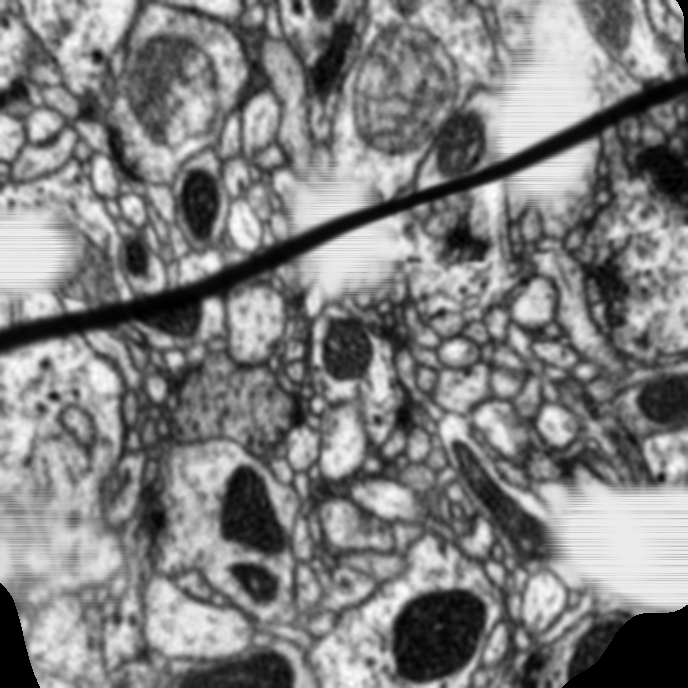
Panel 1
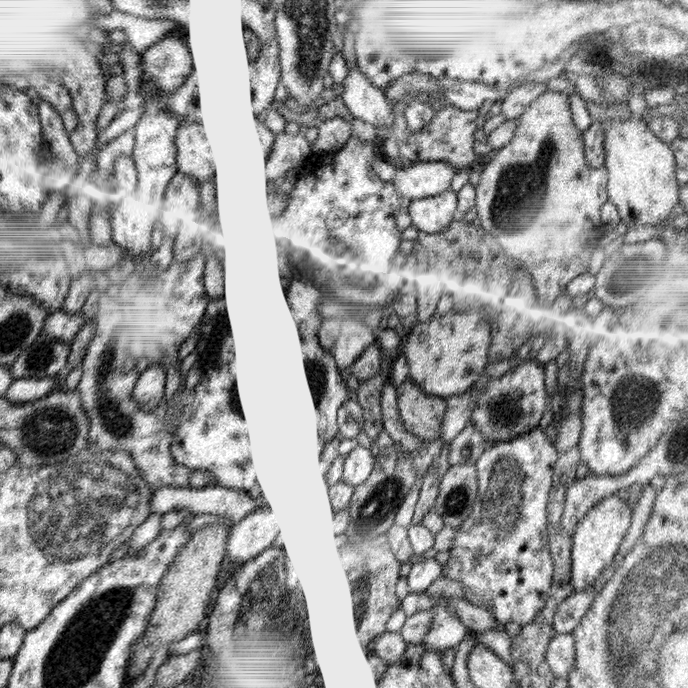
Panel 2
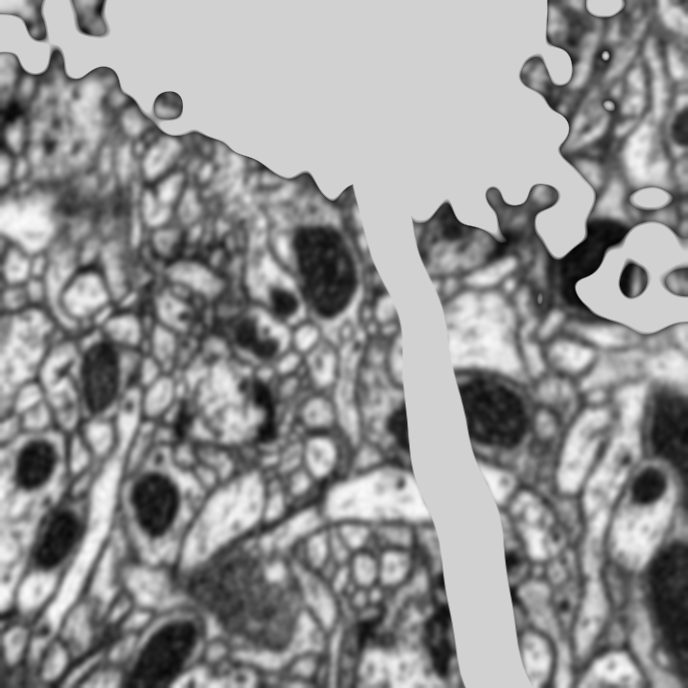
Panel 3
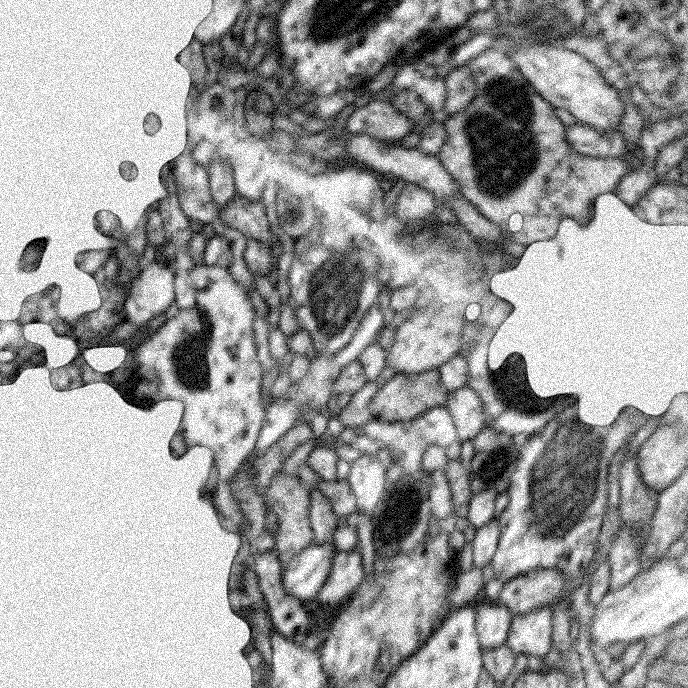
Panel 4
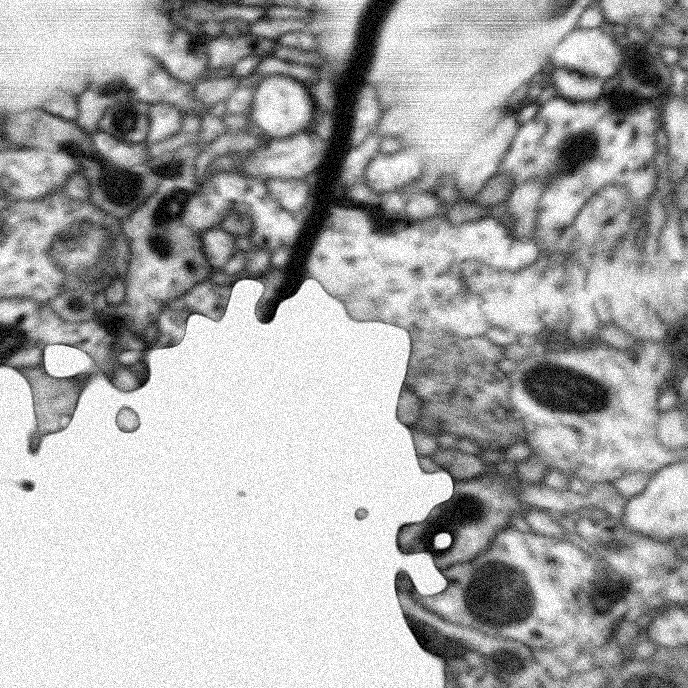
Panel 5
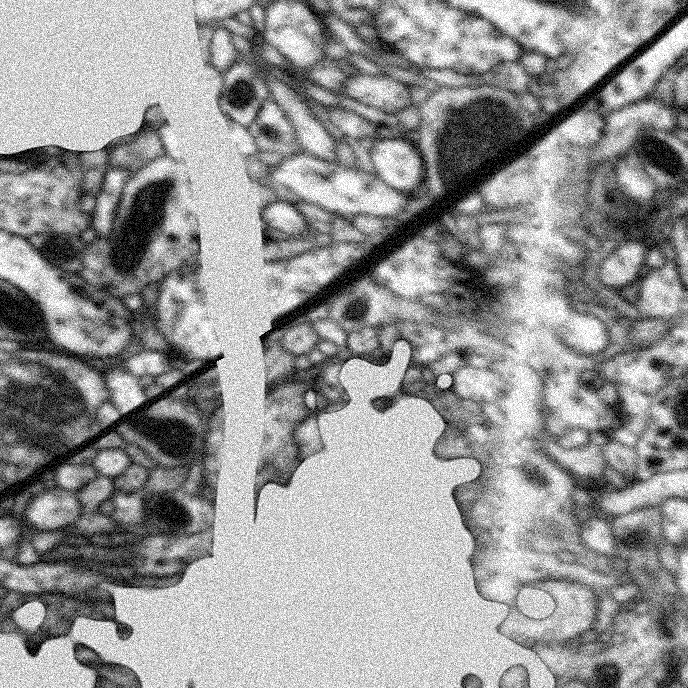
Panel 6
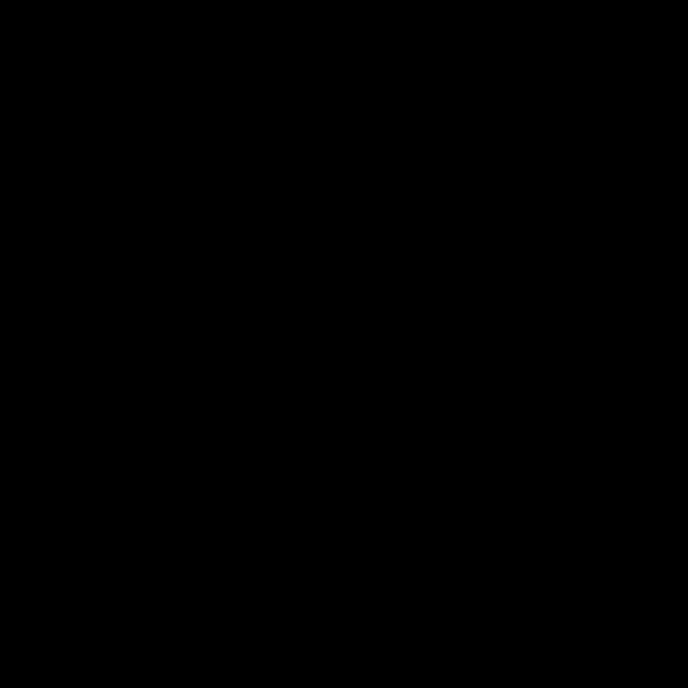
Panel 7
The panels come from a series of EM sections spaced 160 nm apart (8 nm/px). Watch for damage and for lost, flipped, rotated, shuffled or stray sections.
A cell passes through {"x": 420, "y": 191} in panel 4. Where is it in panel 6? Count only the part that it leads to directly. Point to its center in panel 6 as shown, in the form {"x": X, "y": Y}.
{"x": 480, "y": 385}

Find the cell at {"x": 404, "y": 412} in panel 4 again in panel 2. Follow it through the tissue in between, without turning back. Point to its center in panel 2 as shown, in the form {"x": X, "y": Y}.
{"x": 425, "y": 418}

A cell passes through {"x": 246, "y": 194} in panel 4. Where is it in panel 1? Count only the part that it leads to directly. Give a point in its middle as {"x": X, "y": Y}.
{"x": 527, "y": 531}

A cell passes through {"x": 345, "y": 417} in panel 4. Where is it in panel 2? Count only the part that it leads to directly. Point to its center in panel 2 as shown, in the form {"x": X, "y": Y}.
{"x": 369, "y": 396}

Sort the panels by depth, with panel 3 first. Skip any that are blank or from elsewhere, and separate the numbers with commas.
3, 6, 5, 2, 1, 4

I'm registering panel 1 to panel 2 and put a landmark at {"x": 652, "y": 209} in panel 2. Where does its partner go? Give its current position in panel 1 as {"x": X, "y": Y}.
{"x": 121, "y": 581}

